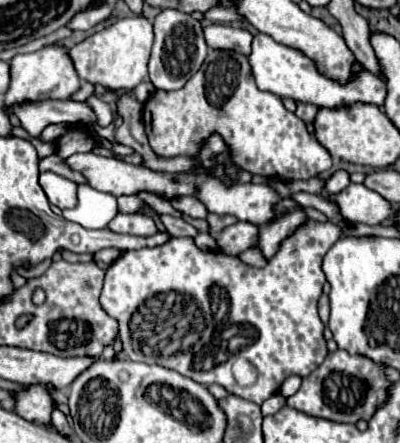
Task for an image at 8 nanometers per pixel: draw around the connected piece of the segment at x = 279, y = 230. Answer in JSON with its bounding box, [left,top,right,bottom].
[258,211,306,259]

